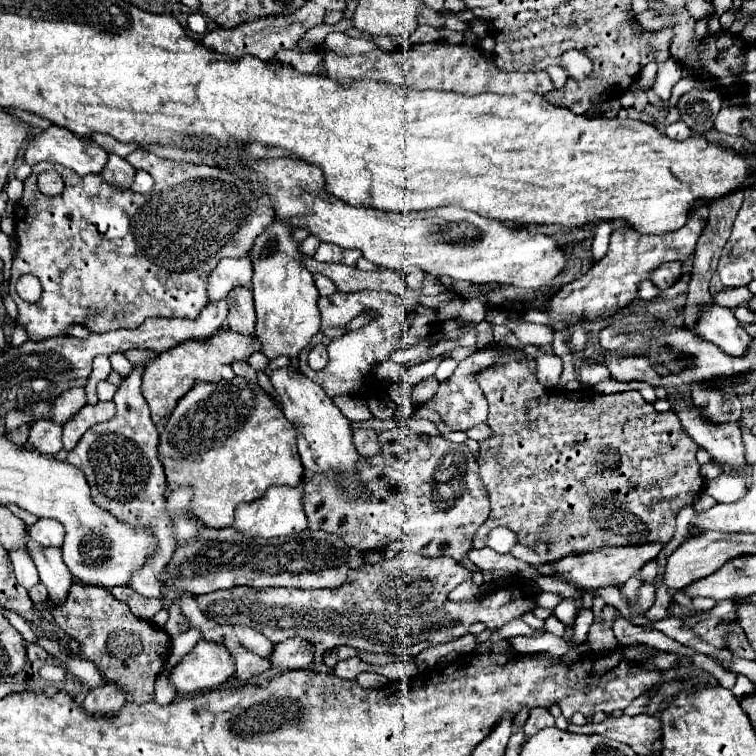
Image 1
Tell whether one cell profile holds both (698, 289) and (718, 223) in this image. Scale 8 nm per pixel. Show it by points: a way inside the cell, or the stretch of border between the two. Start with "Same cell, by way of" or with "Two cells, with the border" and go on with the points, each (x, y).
Same cell, by way of (704, 255)

